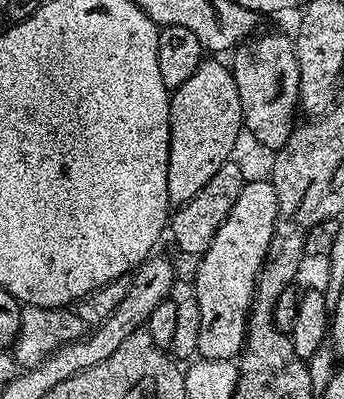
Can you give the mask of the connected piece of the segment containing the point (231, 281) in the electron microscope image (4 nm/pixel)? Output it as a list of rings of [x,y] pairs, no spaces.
[[[271,179],[250,181],[242,186],[242,194],[238,194],[238,202],[230,214],[226,214],[226,222],[218,226],[218,234],[210,242],[210,246],[200,257],[198,274],[194,281],[194,298],[198,302],[198,310],[202,314],[203,330],[198,334],[198,353],[205,360],[236,360],[244,349],[244,339],[248,329],[248,311],[254,298],[256,279],[260,268],[264,265],[266,250],[270,246],[270,238],[276,232],[278,218],[278,194],[274,194]]]

